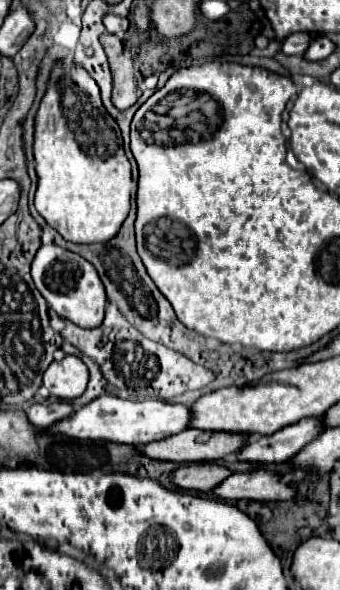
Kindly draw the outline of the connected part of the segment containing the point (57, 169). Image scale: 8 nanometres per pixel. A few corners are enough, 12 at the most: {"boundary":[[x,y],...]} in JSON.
{"boundary":[[58,61],[34,117],[36,211],[106,243],[132,169],[100,89]]}

